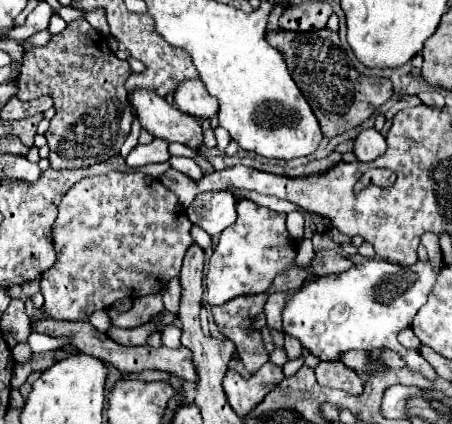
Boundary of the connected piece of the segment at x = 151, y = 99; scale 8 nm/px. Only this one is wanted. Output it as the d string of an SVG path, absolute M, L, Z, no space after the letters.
M134 90L130 94L136 116L140 116L142 128L146 128L156 138L166 142L180 142L192 150L200 150L204 144L204 132L200 122L170 106L164 98L152 90Z

